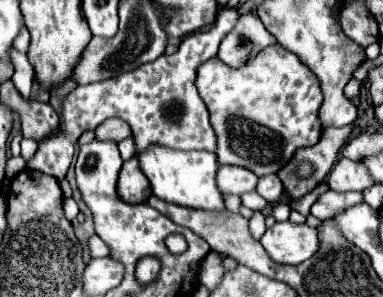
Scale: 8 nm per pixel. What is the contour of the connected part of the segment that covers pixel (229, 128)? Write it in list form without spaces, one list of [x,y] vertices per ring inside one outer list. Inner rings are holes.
[[[279,44],[267,46],[241,68],[229,68],[219,58],[211,58],[209,62],[199,66],[195,86],[211,114],[211,126],[217,134],[219,164],[241,166],[257,176],[277,174],[299,148],[313,146],[321,138],[321,124],[317,120],[317,112],[323,94],[317,84],[317,78],[313,76],[313,72],[309,72],[309,68],[301,64],[295,54],[287,52]]]

